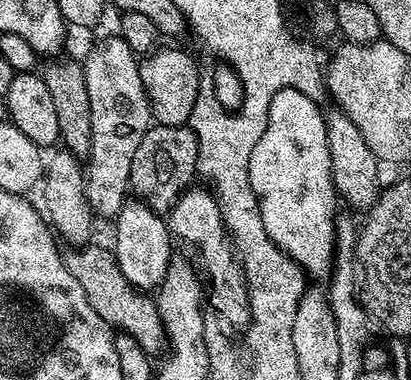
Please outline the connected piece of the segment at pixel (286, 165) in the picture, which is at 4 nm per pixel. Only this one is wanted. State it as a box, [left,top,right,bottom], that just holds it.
[249,87,337,281]

